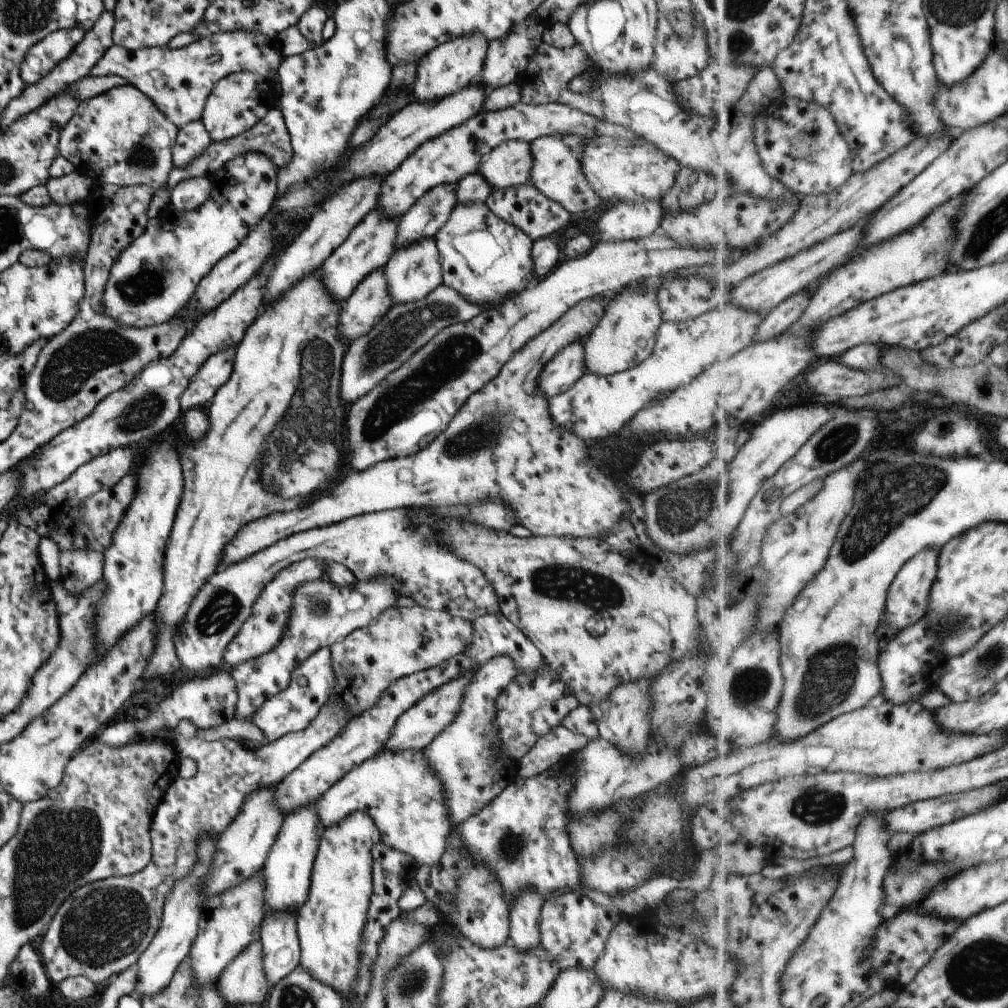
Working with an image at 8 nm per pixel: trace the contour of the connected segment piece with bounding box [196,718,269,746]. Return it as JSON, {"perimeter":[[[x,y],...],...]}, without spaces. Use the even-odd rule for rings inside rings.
{"perimeter":[[[236,718],[224,722],[221,726],[215,728],[198,729],[196,737],[204,741],[215,741],[219,739],[234,739],[243,741],[260,742],[262,746],[269,744],[262,731],[252,722],[242,722]]]}

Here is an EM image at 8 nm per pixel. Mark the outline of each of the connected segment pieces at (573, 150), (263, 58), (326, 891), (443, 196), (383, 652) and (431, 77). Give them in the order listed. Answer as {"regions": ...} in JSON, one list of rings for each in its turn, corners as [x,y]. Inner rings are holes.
{"regions":[[[[552,134],[552,136],[542,136],[534,139],[530,143],[532,150],[532,172],[530,172],[529,182],[536,186],[546,198],[562,204],[570,214],[580,214],[583,210],[592,210],[603,202],[592,190],[582,172],[582,152],[584,144],[588,138],[576,136],[576,134]]],[[[244,30],[218,32],[200,37],[197,42],[178,50],[169,46],[128,50],[114,43],[88,72],[88,76],[122,76],[152,100],[158,110],[180,129],[190,122],[201,120],[208,96],[221,78],[240,71],[250,71],[267,78],[271,74],[274,77],[282,59],[277,39]]],[[[353,811],[338,824],[325,828],[311,870],[308,898],[297,910],[297,932],[301,948],[299,965],[318,982],[328,984],[342,996],[354,995],[354,984],[358,978],[358,958],[360,958],[358,950],[360,950],[362,930],[366,926],[370,896],[373,892],[371,852],[372,848],[380,842],[380,831],[366,811]]],[[[440,184],[428,190],[400,220],[396,234],[396,248],[433,238],[450,218],[456,198],[457,184]]],[[[420,605],[389,608],[374,624],[356,629],[329,646],[336,682],[328,704],[346,704],[350,708],[350,718],[355,719],[370,710],[395,680],[438,666],[444,660],[462,653],[472,636],[471,621],[452,616],[446,611]]],[[[474,32],[470,36],[452,38],[428,52],[418,61],[418,78],[414,82],[414,98],[418,102],[434,102],[438,98],[460,92],[468,84],[476,83],[481,78],[488,45],[489,41],[486,40],[484,34]]]]}

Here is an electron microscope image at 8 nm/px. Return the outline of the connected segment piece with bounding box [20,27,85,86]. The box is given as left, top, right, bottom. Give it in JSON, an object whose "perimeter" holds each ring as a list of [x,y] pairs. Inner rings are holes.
{"perimeter":[[[78,27],[58,29],[34,44],[20,65],[25,86],[38,84],[50,70],[58,68],[84,35],[85,30]]]}

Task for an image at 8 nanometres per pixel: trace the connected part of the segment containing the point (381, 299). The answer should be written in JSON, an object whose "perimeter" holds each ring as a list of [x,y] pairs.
{"perimeter":[[[384,267],[378,272],[370,272],[344,301],[338,318],[338,334],[346,347],[354,338],[366,336],[394,304],[384,278]]]}

